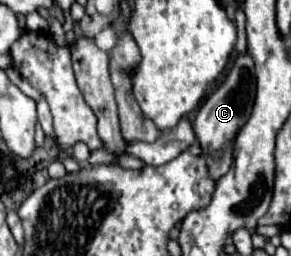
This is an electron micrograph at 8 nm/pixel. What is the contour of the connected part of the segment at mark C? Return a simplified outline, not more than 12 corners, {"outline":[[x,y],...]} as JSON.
{"outline":[[237,55],[199,107],[195,135],[213,179],[229,171],[249,119],[255,69]]}

